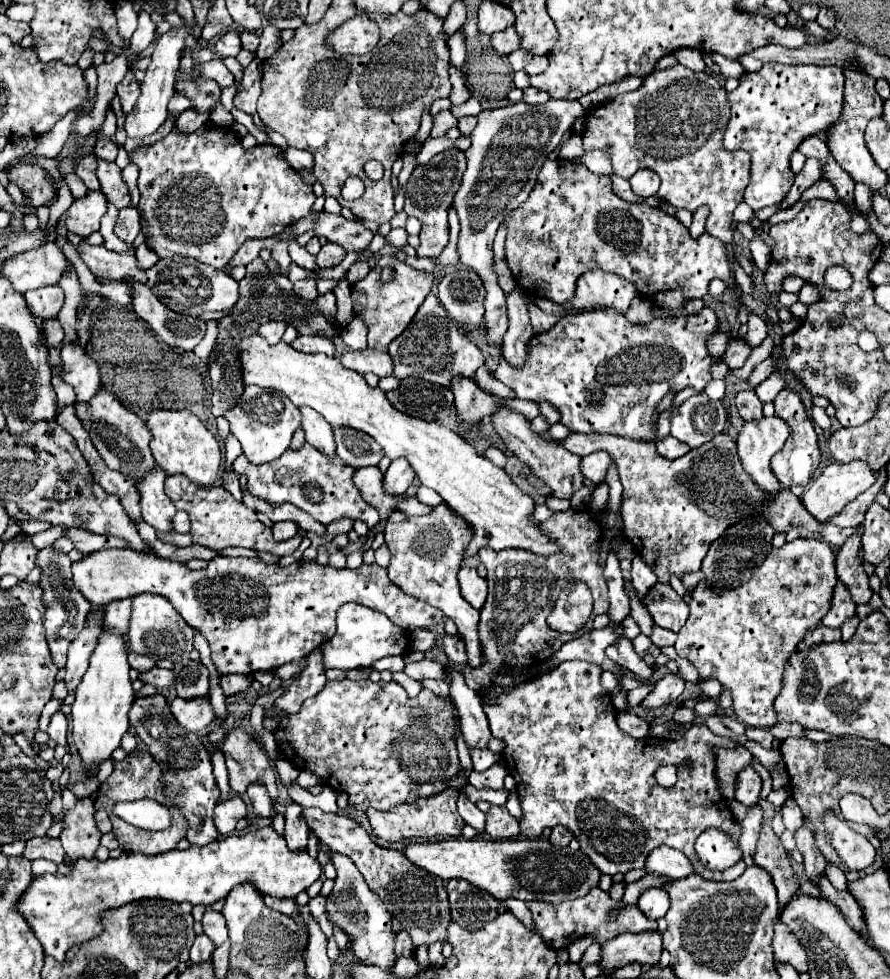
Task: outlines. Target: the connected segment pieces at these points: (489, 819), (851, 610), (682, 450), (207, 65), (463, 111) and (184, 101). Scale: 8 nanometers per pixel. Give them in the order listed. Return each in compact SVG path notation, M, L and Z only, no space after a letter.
M492 806L486 814L486 834L496 840L508 840L516 838L520 832L518 820L504 808L504 806Z
M838 582L836 590L834 590L834 598L832 598L832 608L830 612L824 616L822 624L828 628L842 628L842 624L852 618L856 614L856 604L852 602L848 590L844 588L842 582Z
M666 436L666 438L662 438L660 442L656 442L656 448L658 448L658 454L664 456L664 458L668 458L668 460L672 460L672 458L680 458L680 456L684 456L684 454L690 450L688 444L676 440L674 436Z
M220 58L210 60L210 62L204 62L200 70L202 70L202 74L204 74L204 76L214 78L214 80L220 84L220 88L226 88L226 86L230 86L230 84L234 82L232 72L224 66L224 62L222 62Z
M470 98L468 102L464 102L464 104L460 104L460 106L452 106L452 114L454 114L456 118L478 116L480 110L482 110L482 106L480 106L480 102L478 102L476 98Z
M174 94L169 102L168 110L176 117L178 117L183 111L192 108L192 101L185 96Z

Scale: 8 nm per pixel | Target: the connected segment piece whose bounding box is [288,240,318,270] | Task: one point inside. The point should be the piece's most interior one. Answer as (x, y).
(301, 256)

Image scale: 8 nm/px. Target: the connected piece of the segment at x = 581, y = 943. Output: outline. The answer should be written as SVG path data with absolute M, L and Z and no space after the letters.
M586 936L575 940L568 948L569 959L578 962L582 958L586 949L594 942L592 936Z

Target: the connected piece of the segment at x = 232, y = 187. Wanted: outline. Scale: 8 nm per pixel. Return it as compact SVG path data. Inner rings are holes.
M224 126L212 128L208 134L204 130L188 136L172 132L154 146L134 152L132 162L140 168L138 188L142 198L138 210L148 222L146 242L160 258L178 254L222 268L248 238L268 238L282 232L288 224L304 218L316 200L312 186L286 162L282 148L266 144L244 150L234 132Z

